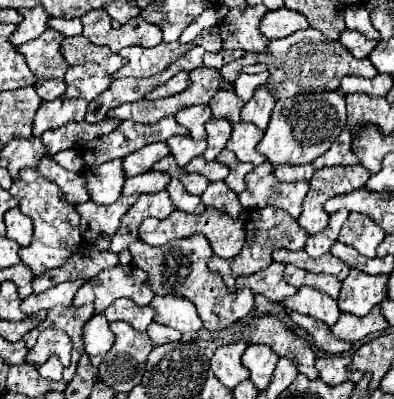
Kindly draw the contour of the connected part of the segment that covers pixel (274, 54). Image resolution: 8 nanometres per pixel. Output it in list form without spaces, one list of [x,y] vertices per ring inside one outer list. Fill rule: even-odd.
[[[309,27],[305,31],[297,31],[289,37],[269,41],[269,53],[245,53],[237,63],[225,65],[221,69],[221,75],[227,83],[235,83],[235,79],[241,75],[241,67],[265,63],[269,71],[267,89],[275,99],[287,99],[297,93],[309,93],[309,91],[335,91],[339,89],[339,81],[345,75],[359,75],[359,77],[375,77],[377,69],[371,65],[369,59],[353,59],[343,45],[337,41],[327,41],[321,31]]]

